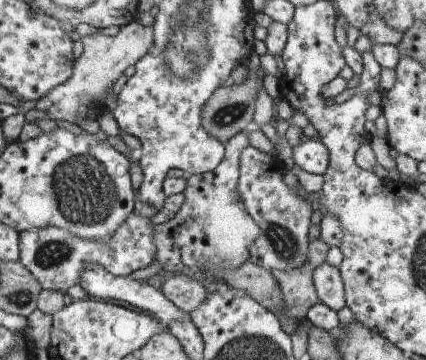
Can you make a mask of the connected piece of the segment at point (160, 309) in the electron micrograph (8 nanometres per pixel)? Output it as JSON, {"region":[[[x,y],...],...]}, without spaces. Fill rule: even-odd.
{"region":[[[87,263],[86,267],[82,268],[83,272],[79,277],[78,283],[83,287],[86,294],[93,298],[103,300],[117,300],[117,302],[127,302],[133,308],[139,308],[143,312],[149,312],[151,316],[155,316],[159,321],[162,321],[166,326],[175,321],[189,321],[190,313],[177,308],[165,295],[157,288],[149,285],[145,280],[138,281],[126,277],[116,277],[105,270],[104,266],[97,263]]]}

